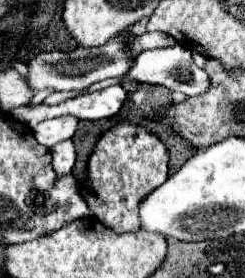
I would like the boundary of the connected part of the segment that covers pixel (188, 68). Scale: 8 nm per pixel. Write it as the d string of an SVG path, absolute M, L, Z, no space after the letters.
M177 44L173 48L157 48L157 50L141 52L139 60L135 58L135 64L133 64L133 68L127 74L120 78L108 78L94 83L83 90L83 93L87 94L99 91L112 85L121 84L126 80L135 80L135 82L141 82L141 84L159 84L159 86L165 86L169 90L183 92L187 96L203 94L209 88L209 76L207 76L207 72L203 68L195 66L195 62L191 58L191 50L187 50L187 48L183 48L183 46Z

